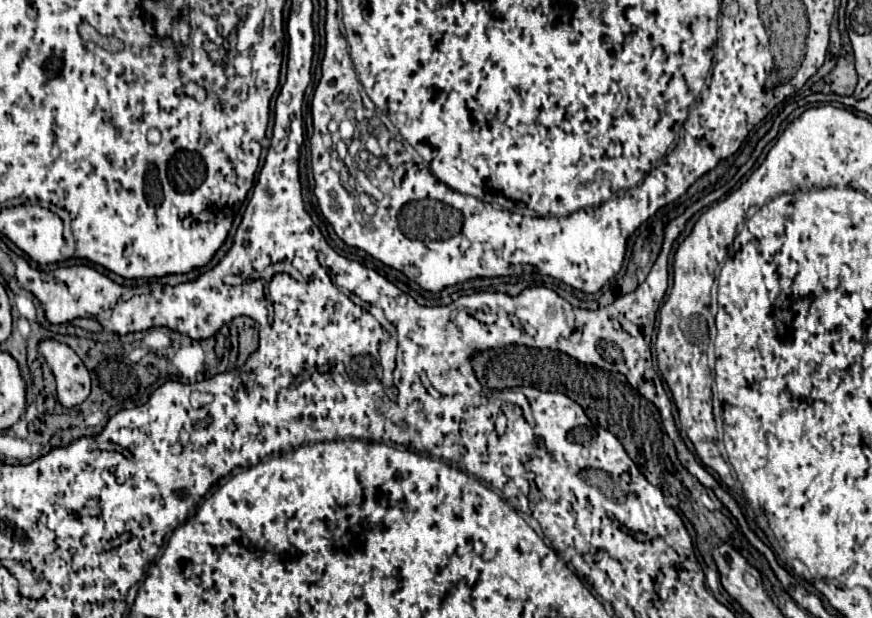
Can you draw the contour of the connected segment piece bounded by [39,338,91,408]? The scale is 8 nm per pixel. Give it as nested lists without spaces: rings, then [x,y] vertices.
[[[53,338],[41,340],[39,352],[55,374],[59,402],[65,408],[79,406],[91,390],[91,376],[81,358],[67,344]]]

